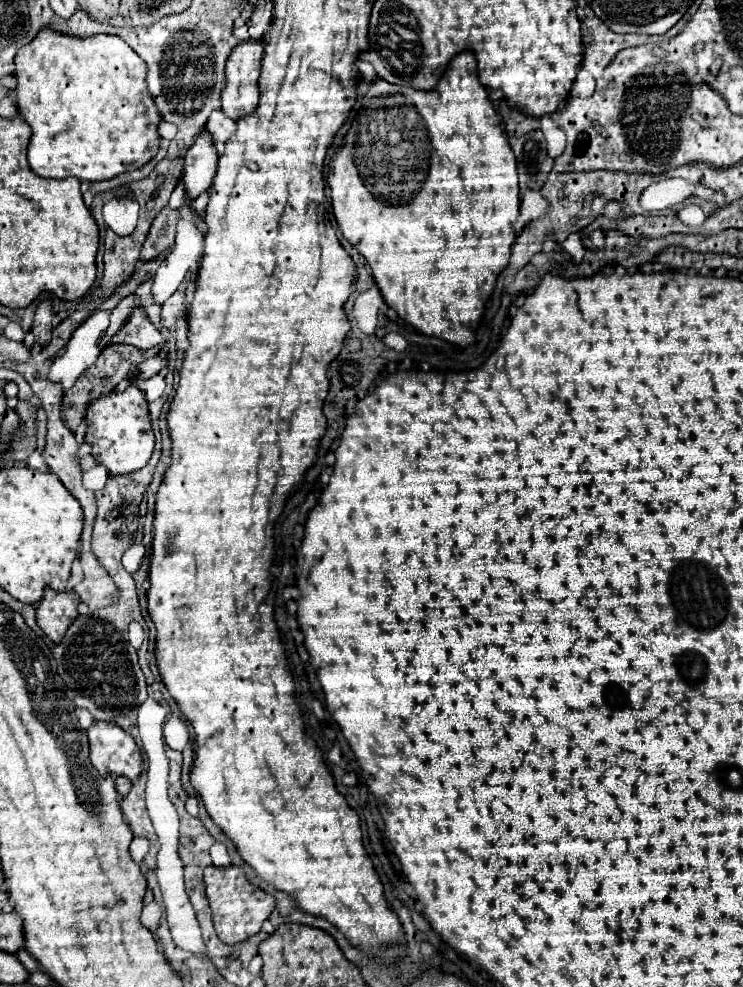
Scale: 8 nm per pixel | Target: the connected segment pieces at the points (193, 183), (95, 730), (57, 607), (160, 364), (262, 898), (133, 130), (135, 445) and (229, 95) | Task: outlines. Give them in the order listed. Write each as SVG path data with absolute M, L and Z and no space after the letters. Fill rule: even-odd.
M203 128L185 156L185 168L181 180L185 182L187 198L197 198L211 186L213 176L217 172L217 160L219 152L215 148L215 140Z
M95 720L87 728L89 760L101 772L101 776L115 774L127 776L135 782L141 774L143 758L135 740L113 722Z
M45 588L43 598L37 606L37 624L39 628L53 640L59 642L69 628L69 624L77 618L79 596L73 590L57 592L53 588Z
M157 354L157 356L147 358L145 362L141 362L141 366L137 368L137 376L143 378L143 380L145 380L145 378L151 378L151 376L159 374L159 370L165 368L165 366L167 366L167 356Z
M207 866L203 870L203 880L205 880L207 900L211 904L211 914L213 914L217 936L225 944L237 944L257 934L261 930L261 924L269 918L269 914L275 908L275 898L255 888L245 878L239 866Z
M41 28L39 34L23 48L19 48L17 56L15 56L15 78L17 78L17 88L15 88L15 98L17 98L17 108L21 112L21 116L27 120L27 124L31 126L31 140L29 140L29 148L27 148L27 158L29 158L29 166L33 168L33 172L37 176L43 178L67 178L67 176L75 176L79 180L107 180L113 178L117 174L135 170L139 166L143 166L145 162L149 162L157 150L159 150L159 134L157 134L157 124L161 120L161 114L147 90L145 78L147 78L147 64L137 56L137 52L119 36L113 34L95 34L89 38L81 38L81 36L65 36L63 32L57 32L53 28Z
M131 384L123 392L109 392L93 400L85 414L85 442L91 446L91 456L97 464L105 466L111 476L129 474L145 466L151 458L155 438L151 430L151 416L143 392Z
M243 42L227 60L227 82L221 92L225 116L239 120L241 116L255 112L259 102L259 72L261 72L263 44Z

